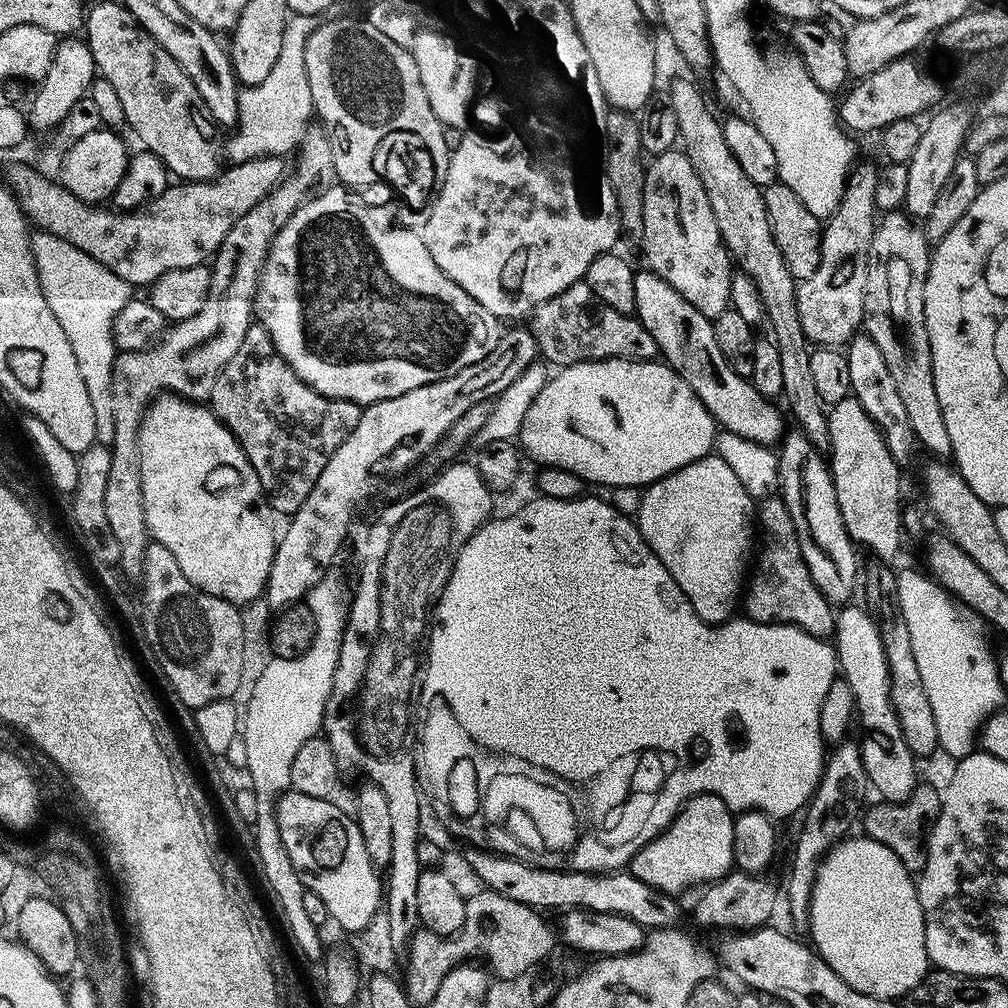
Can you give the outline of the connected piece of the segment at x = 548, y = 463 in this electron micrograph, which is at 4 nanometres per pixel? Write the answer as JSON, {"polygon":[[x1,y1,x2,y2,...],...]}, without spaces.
{"polygon":[[602,360,590,361,557,371,549,379,547,386,542,390,542,394,538,394,534,406,530,406,530,414,526,414,526,422,522,426,518,440,523,451,527,455,529,452,540,463,540,466,578,474,578,478,582,478,589,485,605,484,605,489,611,490,613,488,643,489,645,486,651,486,666,479,670,474,674,474,694,462,703,460,715,449,717,435,718,425,706,410,706,406,702,406,702,402,696,397,694,390,690,390,688,383,667,364,663,362,640,363,630,360]]}

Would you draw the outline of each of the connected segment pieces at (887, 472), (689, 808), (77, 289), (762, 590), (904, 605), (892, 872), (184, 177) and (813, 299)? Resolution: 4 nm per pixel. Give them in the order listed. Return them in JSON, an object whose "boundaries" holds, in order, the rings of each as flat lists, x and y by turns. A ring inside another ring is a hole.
{"boundaries":[[[854,398,843,400,835,405,828,416,829,436,832,439,830,467,832,481,838,494,838,506,842,510,842,518,846,522,846,530,852,543,861,549,869,548,873,557,890,562,900,552,900,528,902,532,902,516,900,520,900,475,902,469,890,454,886,446,886,438,880,433,880,428,862,410,862,406]],[[695,796,677,814,671,826,633,858,631,875,646,882,646,886,669,894,684,892,695,884,714,884,733,871,735,825,736,816,722,798]],[[40,232,32,236,32,257,36,259,36,273,40,279,40,285,44,291,46,302,50,306,50,310,54,314,54,318,58,318,58,326,62,326,62,330,66,330,66,338,70,338,70,346,74,346,74,358,78,358,78,370,82,374,82,382,86,382,86,390,90,394,90,402,94,405,94,426,96,427,96,443,105,446,111,446,114,442,116,430,114,422,114,362,118,355,116,347,116,339,114,338,114,326,118,314,122,314,122,310,133,299,134,292,129,284,122,278,118,278,110,270,106,270,98,262,94,262,94,258,90,258,86,254,82,254,82,250,78,250,74,246,70,246,70,242,66,242,57,236,51,236,49,232]],[[768,498,759,505,758,528,762,539,758,544,754,571,742,596,743,611,744,608,748,611,745,612,747,619,756,624,791,624,812,636,835,637,837,613,818,590,810,574,810,566,806,566,806,558,796,533,796,517,790,514,784,499]],[[900,572,897,575,895,598,903,624,909,628,922,686,925,687,926,698,929,699,937,720,939,747,955,758,963,758,973,751,972,735,975,737,985,721,998,712,1006,688,1000,681,997,657,992,657,992,652,988,649,988,642,984,638,986,628,980,617,953,599,934,580,924,576,919,576,916,572]],[[863,834,856,835,840,840,820,861,812,892,811,943,842,982,867,996,896,1002,907,992,915,993,930,971,918,884,913,873,902,866,900,859,892,850,882,846,882,842,869,840]],[[117,1,102,2,87,11,86,43,94,54,97,73,114,86,122,102,122,110,126,110,126,125,144,143,141,145,158,157,177,181,207,182,217,179,222,171,222,144,216,141,217,125,200,103,198,90,194,82,190,82,186,70,182,70,182,66,178,66,178,62,162,50,160,43]],[[877,165,853,167,842,202,823,229,824,246,818,270,797,287,802,330,806,340,813,345,839,349,861,331,866,306,864,291,868,277,868,251,878,227,876,187,879,181]]]}

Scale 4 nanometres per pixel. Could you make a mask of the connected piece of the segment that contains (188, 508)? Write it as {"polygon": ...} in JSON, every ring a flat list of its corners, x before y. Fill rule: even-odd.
{"polygon":[[164,394,149,408,140,425,140,457,142,494,151,539,166,546,166,550,174,554,178,566,182,566,182,574,206,594,237,606,252,604,259,596,261,599,276,557,277,517,236,435,224,427,211,407]]}

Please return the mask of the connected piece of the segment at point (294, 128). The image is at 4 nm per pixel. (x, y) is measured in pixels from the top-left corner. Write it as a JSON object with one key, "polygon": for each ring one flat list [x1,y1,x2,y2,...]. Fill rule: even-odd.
{"polygon":[[296,16,288,25,287,37,284,39,282,55,278,60,274,70,271,71,270,78,265,83,256,88,243,89,239,98,239,122,236,131,229,144,226,144,226,156,232,160,233,165,245,164,248,161,262,160,266,157,287,157,286,154,295,153,304,135,309,131,310,120,314,118,315,108,313,106,313,95,310,91,310,82,306,75,305,50,309,38,319,27,319,21,315,17]]}

